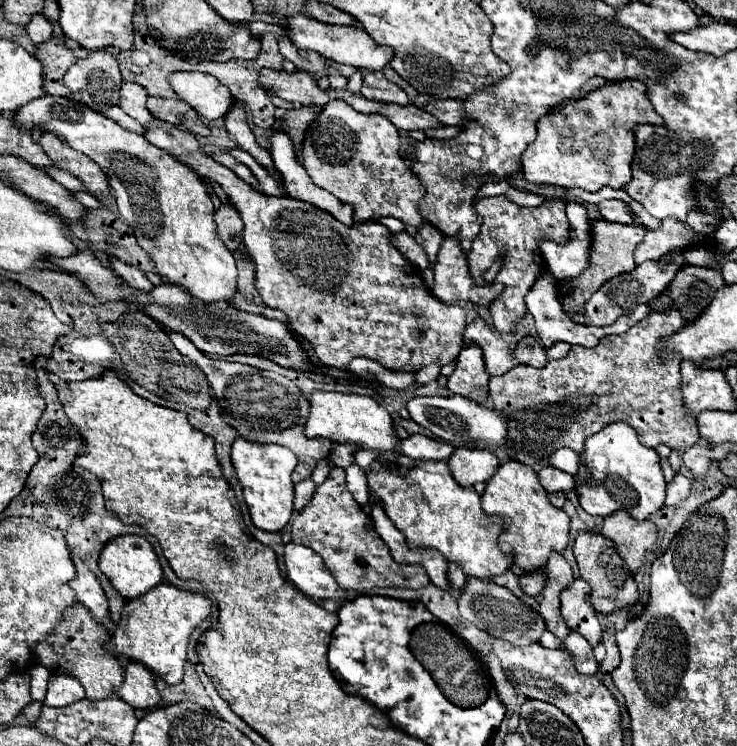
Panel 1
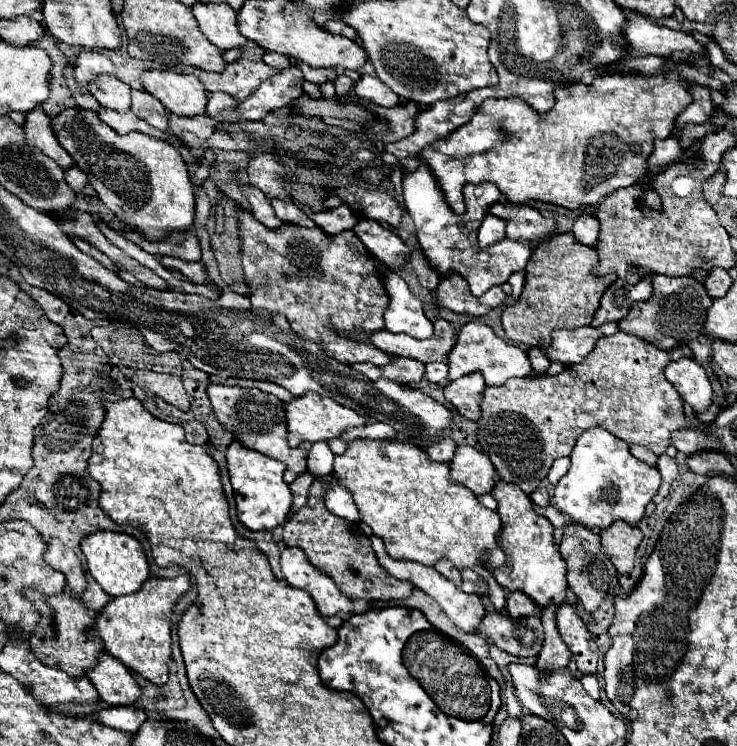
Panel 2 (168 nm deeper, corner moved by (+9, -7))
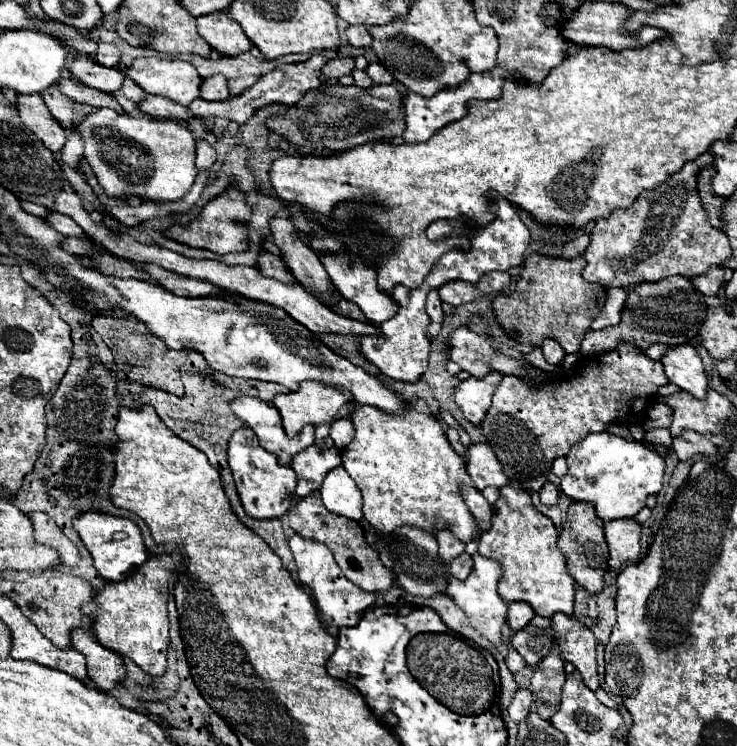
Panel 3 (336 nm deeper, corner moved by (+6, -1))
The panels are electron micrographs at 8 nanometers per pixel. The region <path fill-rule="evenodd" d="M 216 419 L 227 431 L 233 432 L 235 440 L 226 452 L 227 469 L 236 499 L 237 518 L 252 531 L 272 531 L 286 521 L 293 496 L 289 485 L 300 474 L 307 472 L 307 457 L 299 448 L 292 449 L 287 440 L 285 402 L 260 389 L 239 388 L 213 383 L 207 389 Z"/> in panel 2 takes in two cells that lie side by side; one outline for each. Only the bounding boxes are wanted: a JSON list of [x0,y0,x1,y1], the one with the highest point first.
[[207,383,307,485],[226,440,293,531]]

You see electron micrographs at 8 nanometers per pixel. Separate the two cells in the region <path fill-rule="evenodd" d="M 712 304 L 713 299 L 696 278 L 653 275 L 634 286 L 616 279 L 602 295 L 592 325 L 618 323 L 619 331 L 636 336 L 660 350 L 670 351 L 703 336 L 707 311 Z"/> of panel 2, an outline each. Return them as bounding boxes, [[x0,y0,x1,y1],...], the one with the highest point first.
[[618,275,713,351],[592,277,652,327]]

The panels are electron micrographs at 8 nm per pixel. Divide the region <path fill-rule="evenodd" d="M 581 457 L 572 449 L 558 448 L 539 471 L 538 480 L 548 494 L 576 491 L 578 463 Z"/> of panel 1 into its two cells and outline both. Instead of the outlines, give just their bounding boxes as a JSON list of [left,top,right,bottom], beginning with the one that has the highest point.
[[546,448,581,475],[538,464,576,494]]

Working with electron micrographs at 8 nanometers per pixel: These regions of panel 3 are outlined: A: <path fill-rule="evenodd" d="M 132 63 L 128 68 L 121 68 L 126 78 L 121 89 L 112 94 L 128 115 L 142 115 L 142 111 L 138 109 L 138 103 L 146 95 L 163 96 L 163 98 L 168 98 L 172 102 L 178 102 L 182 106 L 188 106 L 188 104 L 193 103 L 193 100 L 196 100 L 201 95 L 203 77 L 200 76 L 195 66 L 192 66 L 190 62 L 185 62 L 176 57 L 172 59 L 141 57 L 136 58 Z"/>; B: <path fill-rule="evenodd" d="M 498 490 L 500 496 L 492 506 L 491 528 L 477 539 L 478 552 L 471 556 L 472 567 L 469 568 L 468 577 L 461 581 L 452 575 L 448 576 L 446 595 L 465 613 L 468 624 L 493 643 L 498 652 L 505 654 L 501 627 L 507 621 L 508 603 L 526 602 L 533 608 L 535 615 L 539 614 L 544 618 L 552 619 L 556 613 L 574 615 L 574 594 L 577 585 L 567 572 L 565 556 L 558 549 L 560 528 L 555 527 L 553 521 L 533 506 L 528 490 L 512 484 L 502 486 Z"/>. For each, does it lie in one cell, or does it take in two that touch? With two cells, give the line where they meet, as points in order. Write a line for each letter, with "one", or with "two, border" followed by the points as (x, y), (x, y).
A: two, border (126, 77), (130, 77), (146, 94)
B: two, border (477, 553), (492, 558), (499, 563), (501, 574), (497, 581), (497, 592), (508, 602)

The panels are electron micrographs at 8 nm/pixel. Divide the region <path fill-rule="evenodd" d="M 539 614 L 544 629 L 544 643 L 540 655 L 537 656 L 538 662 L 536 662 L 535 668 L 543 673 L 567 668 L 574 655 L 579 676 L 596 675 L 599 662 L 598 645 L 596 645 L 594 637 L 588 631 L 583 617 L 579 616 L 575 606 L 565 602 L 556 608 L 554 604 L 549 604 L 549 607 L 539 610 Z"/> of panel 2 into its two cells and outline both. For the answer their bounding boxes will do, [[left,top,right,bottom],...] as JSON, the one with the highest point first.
[[555,602,599,675],[535,604,573,673]]

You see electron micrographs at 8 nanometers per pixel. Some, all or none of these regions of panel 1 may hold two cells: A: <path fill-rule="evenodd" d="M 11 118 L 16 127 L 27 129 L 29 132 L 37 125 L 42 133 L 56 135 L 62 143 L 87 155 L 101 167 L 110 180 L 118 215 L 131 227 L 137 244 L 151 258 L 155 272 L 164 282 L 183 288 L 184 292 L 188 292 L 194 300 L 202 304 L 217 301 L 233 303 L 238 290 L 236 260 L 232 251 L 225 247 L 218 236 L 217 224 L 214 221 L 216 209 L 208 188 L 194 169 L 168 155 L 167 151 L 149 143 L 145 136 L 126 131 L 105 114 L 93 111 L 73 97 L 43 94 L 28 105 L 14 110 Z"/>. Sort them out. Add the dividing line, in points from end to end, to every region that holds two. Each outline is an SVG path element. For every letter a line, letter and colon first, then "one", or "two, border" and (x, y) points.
A: one

